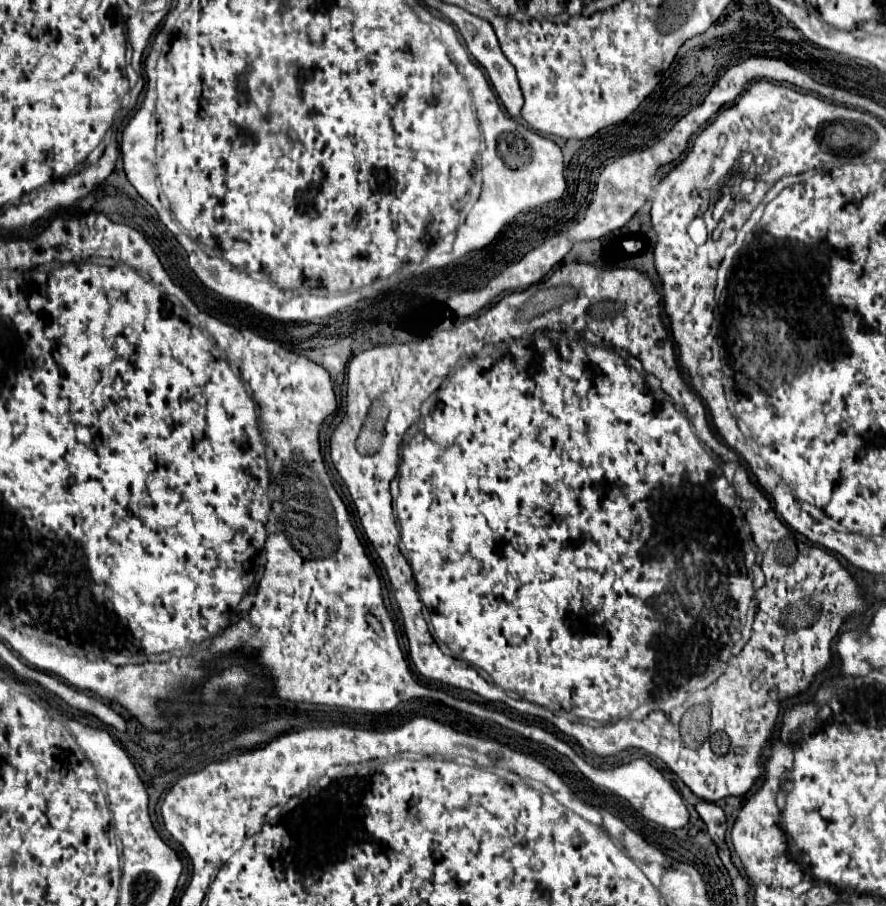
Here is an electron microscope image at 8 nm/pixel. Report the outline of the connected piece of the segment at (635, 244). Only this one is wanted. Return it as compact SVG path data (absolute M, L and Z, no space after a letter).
M628 237L622 241L621 246L626 253L634 255L638 254L645 248L646 240Z

